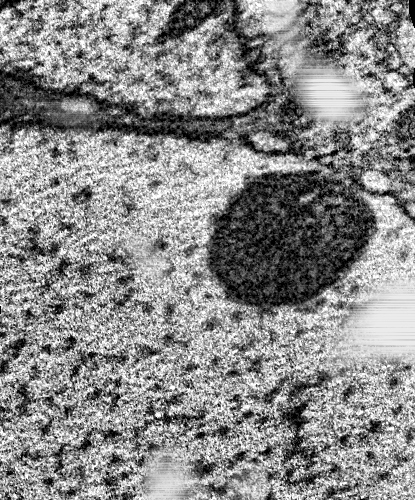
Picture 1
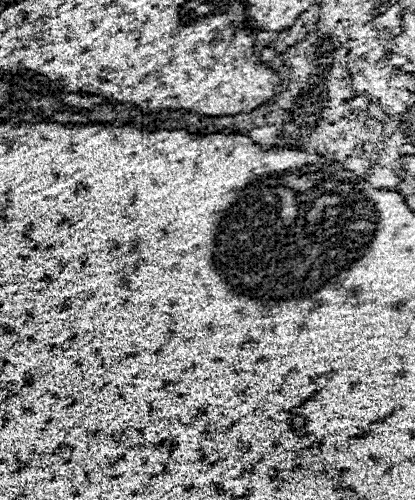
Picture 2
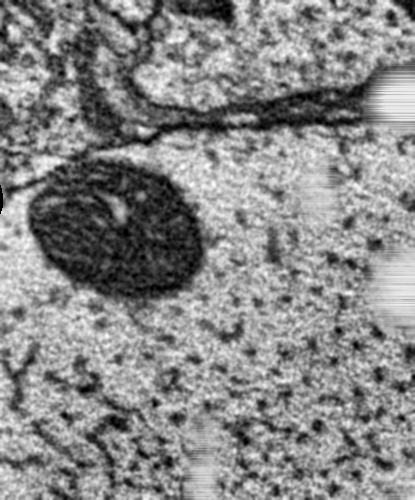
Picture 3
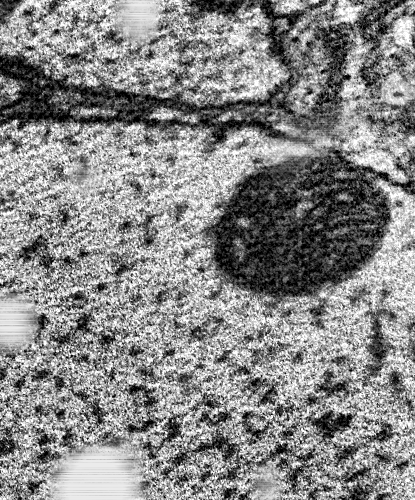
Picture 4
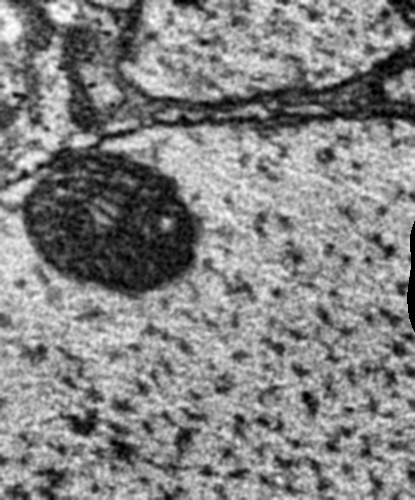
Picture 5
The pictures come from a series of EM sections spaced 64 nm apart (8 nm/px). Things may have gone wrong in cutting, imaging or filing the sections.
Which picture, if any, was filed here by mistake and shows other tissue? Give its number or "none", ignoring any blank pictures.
none

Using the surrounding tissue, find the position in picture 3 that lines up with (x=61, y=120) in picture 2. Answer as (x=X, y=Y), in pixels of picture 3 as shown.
(x=353, y=120)

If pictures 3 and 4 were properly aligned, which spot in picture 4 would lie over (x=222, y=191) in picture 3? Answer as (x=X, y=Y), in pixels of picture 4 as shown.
(x=192, y=191)

